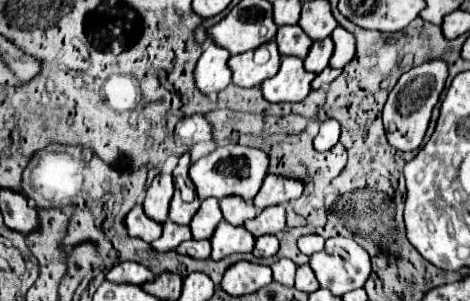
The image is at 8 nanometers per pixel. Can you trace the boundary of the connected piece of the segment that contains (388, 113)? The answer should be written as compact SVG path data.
M429 60L423 62L421 66L411 68L409 72L405 72L399 82L395 84L395 88L391 90L385 108L383 108L383 124L385 124L385 132L387 132L387 140L393 148L397 150L415 150L419 148L429 120L431 120L431 110L437 104L445 82L447 82L447 62L445 60Z

